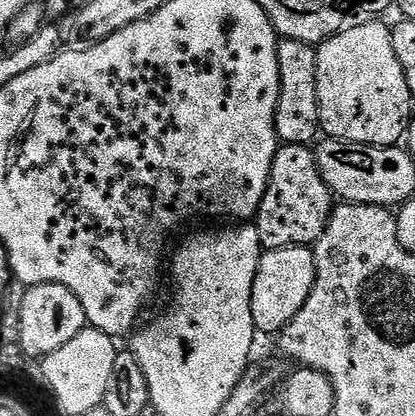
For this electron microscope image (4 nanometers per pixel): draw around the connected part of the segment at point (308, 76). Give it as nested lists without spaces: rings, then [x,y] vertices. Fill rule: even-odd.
[[[282,38],[277,47],[277,71],[279,98],[275,112],[275,135],[285,145],[311,145],[321,133],[317,107],[316,46],[297,39]]]

